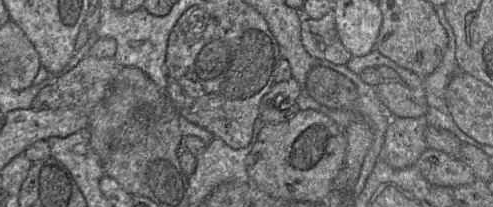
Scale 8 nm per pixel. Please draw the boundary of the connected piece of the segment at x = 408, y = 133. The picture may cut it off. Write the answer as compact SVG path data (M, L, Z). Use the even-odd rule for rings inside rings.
M393 117L386 129L379 159L394 169L415 165L421 154L428 148L424 135L428 125L424 117Z

